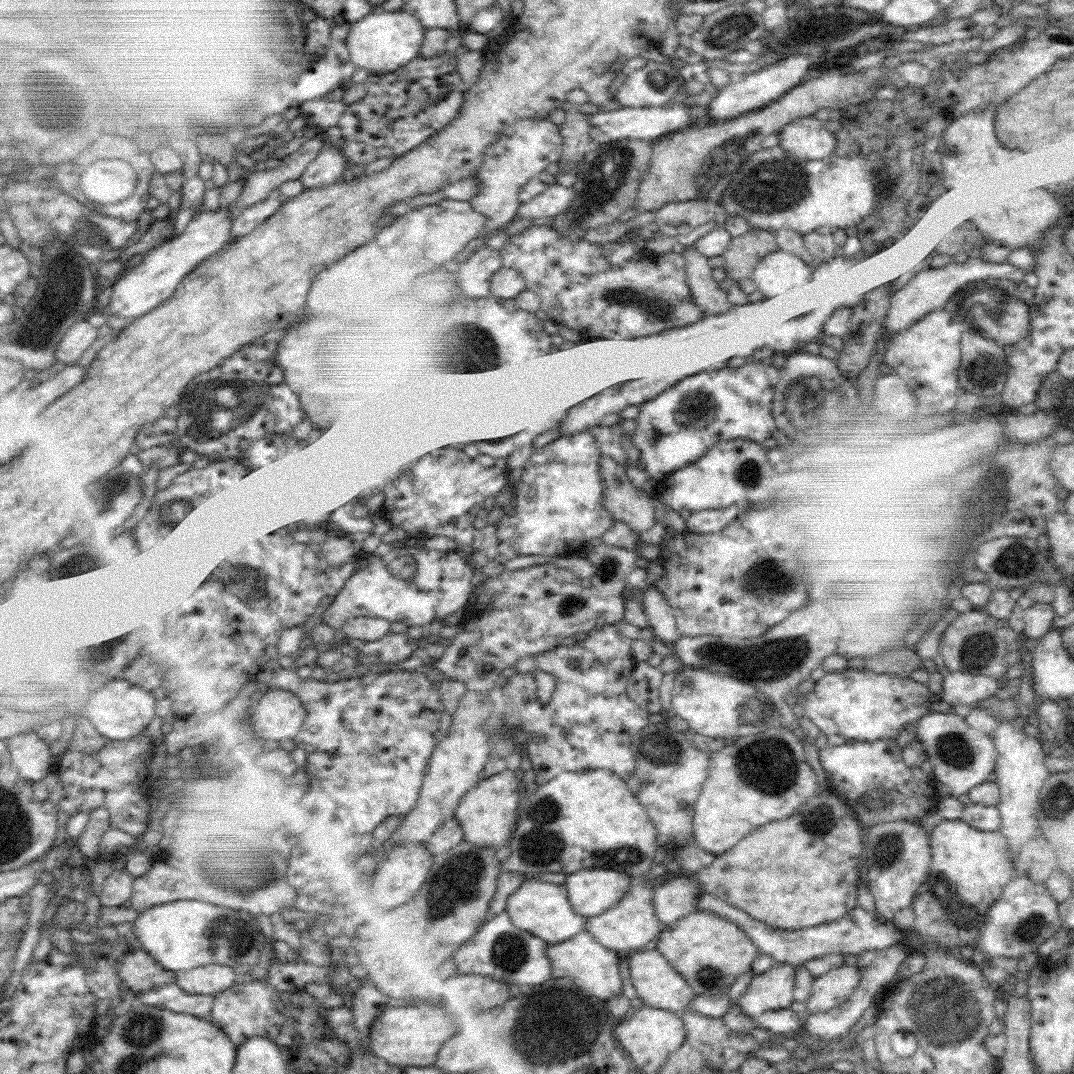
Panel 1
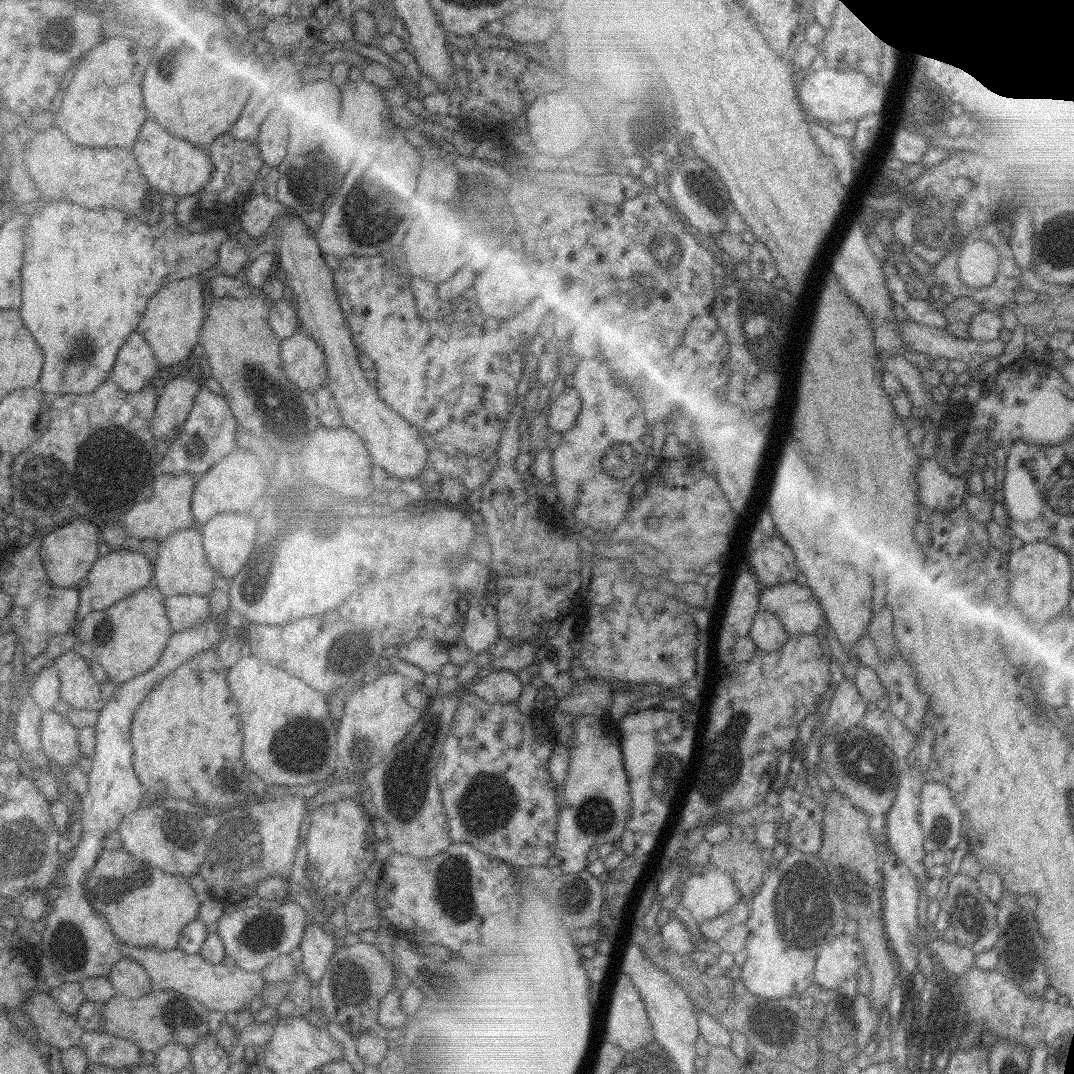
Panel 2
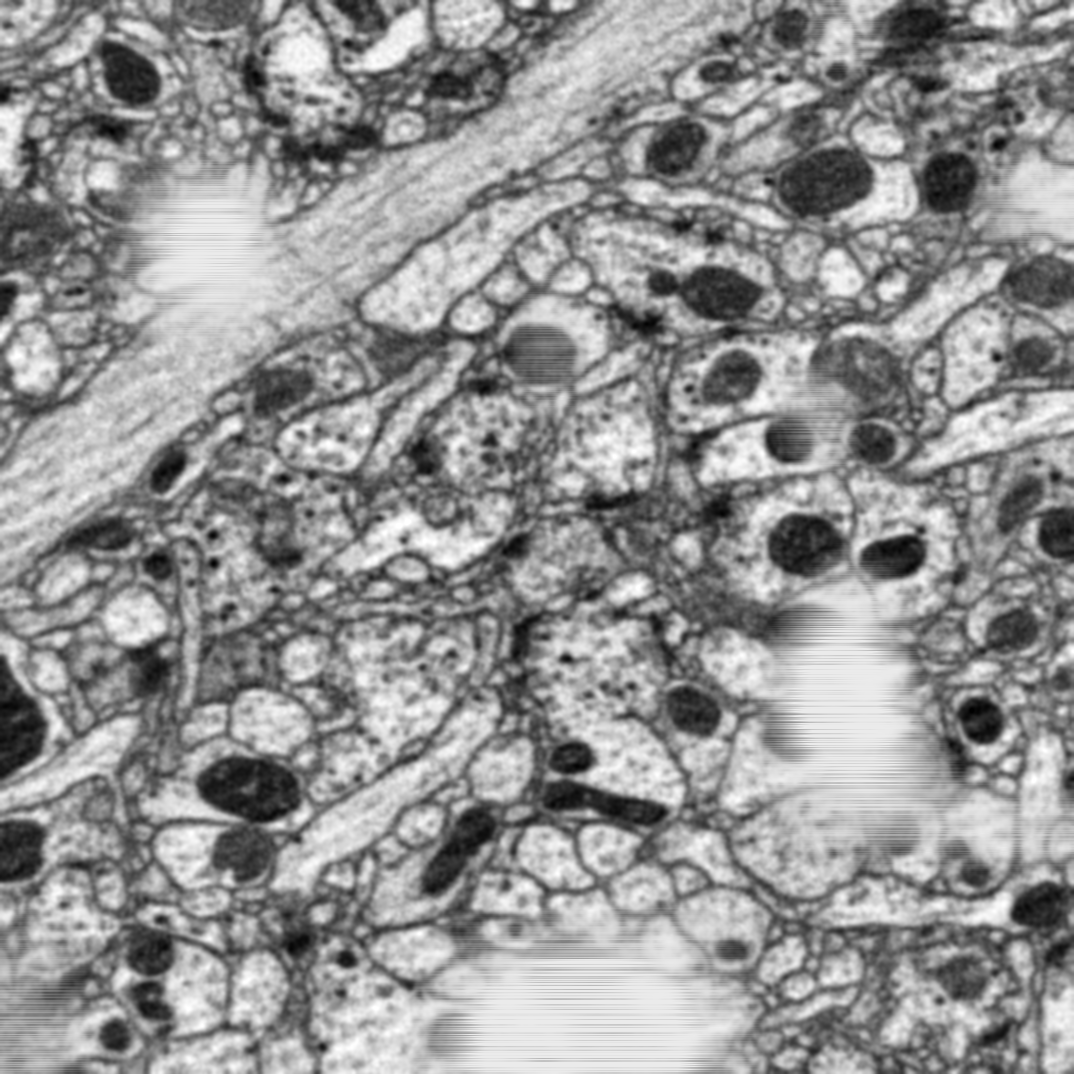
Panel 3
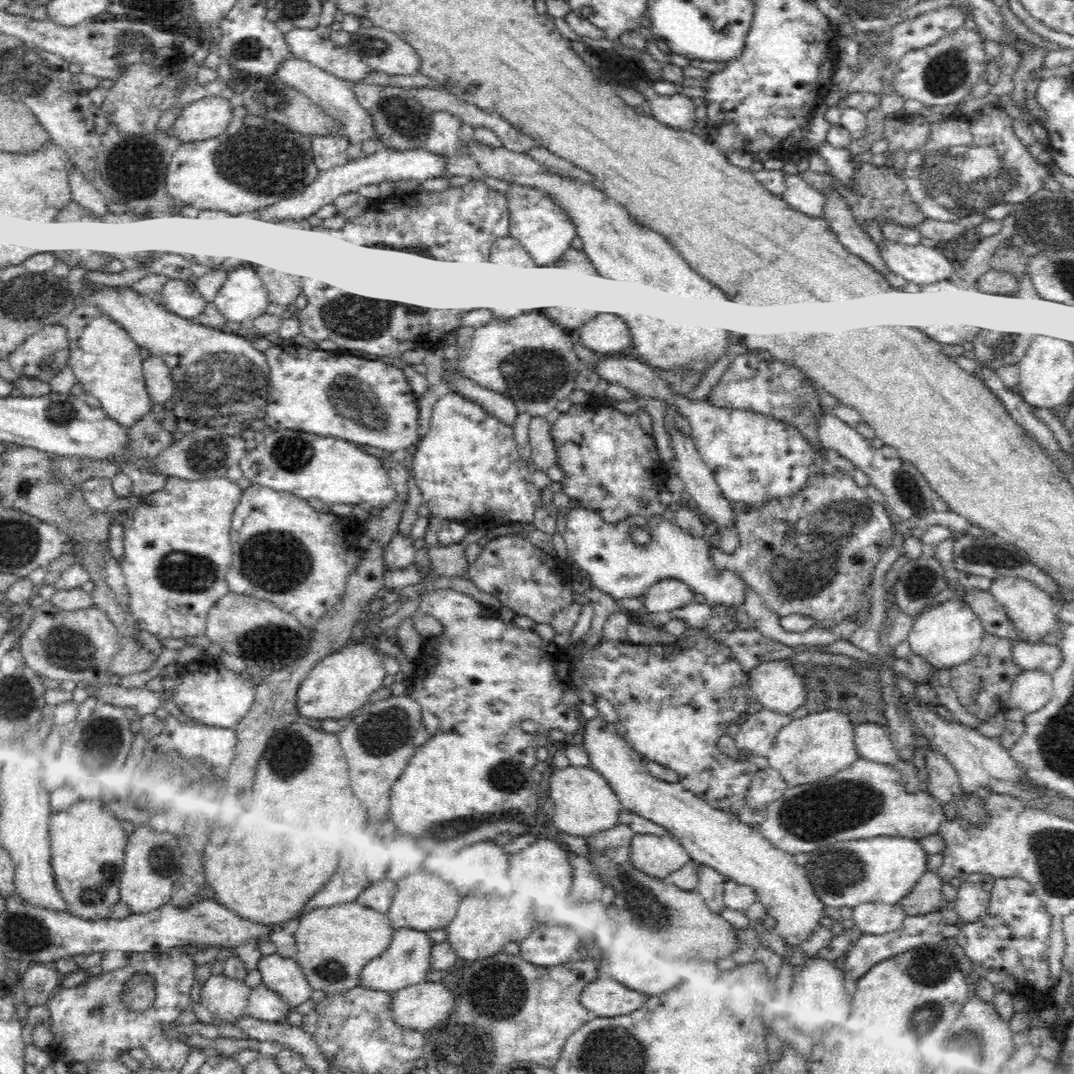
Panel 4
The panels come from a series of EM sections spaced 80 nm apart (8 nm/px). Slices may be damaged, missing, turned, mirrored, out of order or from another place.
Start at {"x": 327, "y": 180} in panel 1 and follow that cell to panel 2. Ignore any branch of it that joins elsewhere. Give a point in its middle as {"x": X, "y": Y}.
{"x": 940, "y": 491}

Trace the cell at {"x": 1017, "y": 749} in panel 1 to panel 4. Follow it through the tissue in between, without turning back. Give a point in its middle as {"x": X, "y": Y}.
{"x": 23, "y": 825}

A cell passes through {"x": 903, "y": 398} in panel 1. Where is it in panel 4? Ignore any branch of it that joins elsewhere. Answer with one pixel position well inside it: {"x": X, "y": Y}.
{"x": 158, "y": 377}

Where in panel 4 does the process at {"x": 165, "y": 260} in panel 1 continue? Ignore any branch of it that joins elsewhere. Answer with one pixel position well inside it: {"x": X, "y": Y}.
{"x": 921, "y": 264}

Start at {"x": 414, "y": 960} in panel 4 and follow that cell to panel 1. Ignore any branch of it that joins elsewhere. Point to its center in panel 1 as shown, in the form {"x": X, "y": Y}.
{"x": 656, "y": 985}

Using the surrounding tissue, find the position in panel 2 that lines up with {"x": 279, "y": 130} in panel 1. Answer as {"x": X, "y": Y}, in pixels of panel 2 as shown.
{"x": 980, "y": 443}

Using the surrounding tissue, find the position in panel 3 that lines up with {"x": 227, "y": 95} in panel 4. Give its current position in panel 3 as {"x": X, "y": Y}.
{"x": 857, "y": 116}

